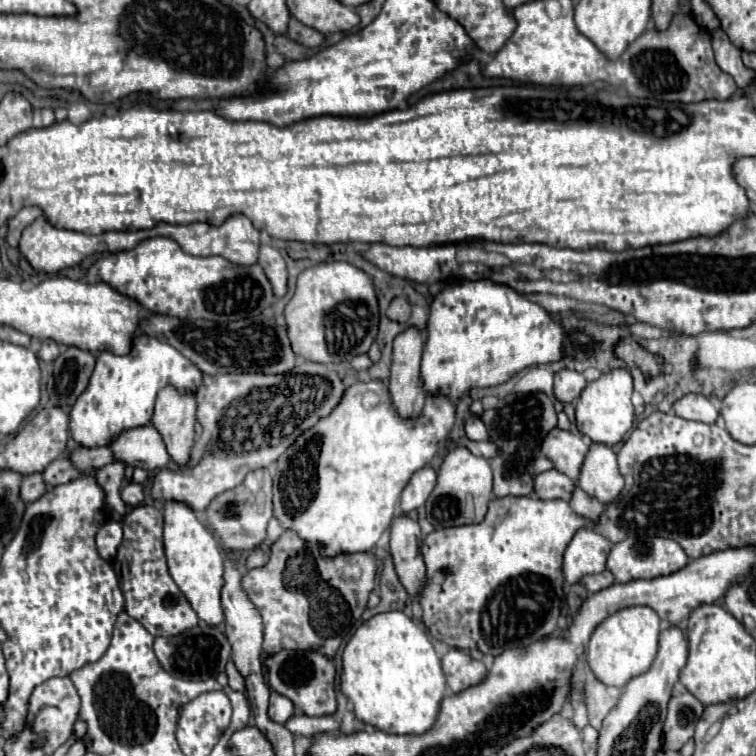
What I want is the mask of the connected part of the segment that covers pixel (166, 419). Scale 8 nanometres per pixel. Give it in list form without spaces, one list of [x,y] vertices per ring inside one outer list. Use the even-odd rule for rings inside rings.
[[[164,386],[158,392],[152,424],[162,434],[166,448],[180,466],[188,462],[194,444],[196,396],[194,392],[178,392],[174,386]]]

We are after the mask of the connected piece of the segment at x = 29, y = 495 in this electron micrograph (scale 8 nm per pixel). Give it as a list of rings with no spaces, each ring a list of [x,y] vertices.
[[[42,472],[24,476],[22,486],[20,486],[20,496],[22,496],[22,500],[24,500],[26,504],[28,504],[28,502],[34,502],[34,500],[40,498],[44,492],[46,492],[46,484],[44,484],[44,478],[42,478]]]

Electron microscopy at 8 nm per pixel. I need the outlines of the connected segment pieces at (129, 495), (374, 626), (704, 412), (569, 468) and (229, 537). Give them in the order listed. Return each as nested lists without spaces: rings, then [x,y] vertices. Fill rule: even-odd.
[[[130,482],[130,484],[126,484],[126,486],[122,488],[120,496],[122,496],[122,500],[124,500],[126,506],[134,508],[134,506],[138,506],[138,504],[142,502],[142,498],[144,498],[144,494],[142,494],[142,486]]]
[[[394,610],[372,616],[348,640],[342,652],[340,690],[354,704],[354,714],[360,722],[388,734],[424,734],[436,722],[446,690],[446,678],[440,666],[440,658],[436,656],[426,632],[418,628],[404,612]]]
[[[686,394],[680,400],[676,400],[672,408],[680,418],[686,418],[686,420],[698,420],[698,422],[706,422],[706,424],[712,424],[718,420],[719,407],[716,408],[702,394]]]
[[[552,428],[542,438],[542,454],[554,464],[556,470],[560,470],[572,480],[576,480],[580,474],[588,446],[590,444],[584,438],[560,428]]]
[[[252,470],[240,486],[218,494],[206,508],[206,526],[226,550],[254,550],[266,540],[266,526],[272,518],[272,478],[268,470]]]

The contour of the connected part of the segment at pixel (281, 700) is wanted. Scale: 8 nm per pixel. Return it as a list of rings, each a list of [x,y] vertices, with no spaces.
[[[272,690],[272,692],[270,692],[268,716],[270,716],[274,722],[284,724],[292,714],[294,714],[294,704],[292,704],[288,698],[284,698],[284,696],[280,696],[278,692]]]

